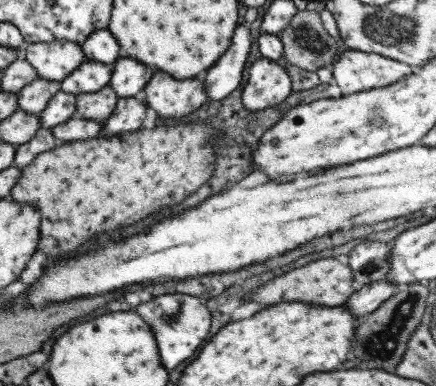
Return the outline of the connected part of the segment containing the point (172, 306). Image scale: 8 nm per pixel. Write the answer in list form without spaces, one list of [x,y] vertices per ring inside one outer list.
[[[160,295],[148,303],[140,303],[134,307],[134,313],[148,325],[156,339],[156,349],[160,355],[160,365],[164,369],[174,369],[184,359],[195,355],[198,347],[204,343],[210,329],[210,312],[190,295]]]

